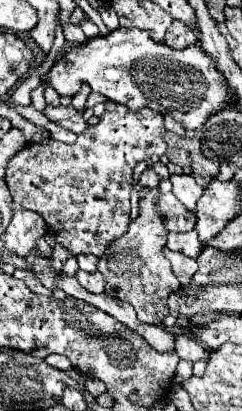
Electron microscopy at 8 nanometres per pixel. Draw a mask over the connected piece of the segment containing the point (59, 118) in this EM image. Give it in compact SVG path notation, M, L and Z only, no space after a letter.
M60 105L60 107L46 107L44 113L48 115L50 121L60 123L62 127L72 129L74 133L82 133L82 131L86 131L86 129L90 127L90 125L86 123L82 111L74 109L72 105L70 105L70 107L62 107L62 105Z

